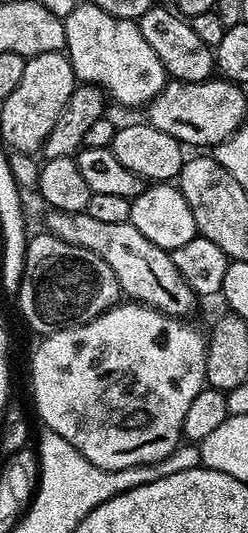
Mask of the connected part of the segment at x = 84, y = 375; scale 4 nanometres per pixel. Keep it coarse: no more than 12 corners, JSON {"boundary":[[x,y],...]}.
{"boundary":[[121,302],[33,352],[44,427],[103,470],[182,443],[206,337]]}

